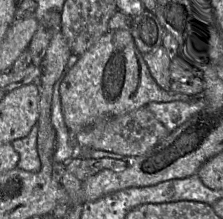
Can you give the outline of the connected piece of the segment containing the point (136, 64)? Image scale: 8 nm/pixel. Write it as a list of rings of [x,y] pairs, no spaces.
[[[108,30],[67,69],[59,87],[64,122],[74,137],[99,119],[147,107],[150,102],[189,100],[190,96],[162,89],[152,78],[130,32]]]

